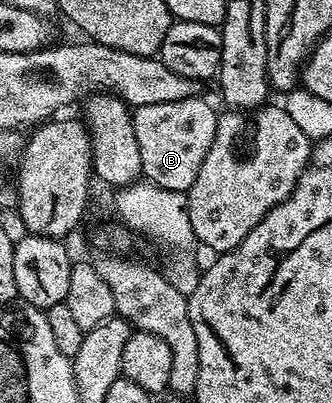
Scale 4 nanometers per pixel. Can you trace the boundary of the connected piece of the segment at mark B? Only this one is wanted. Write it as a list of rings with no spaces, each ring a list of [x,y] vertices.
[[[203,97],[185,101],[165,101],[162,105],[141,105],[134,108],[131,120],[137,145],[141,149],[142,178],[164,189],[186,192],[201,173],[201,161],[213,145],[219,115]]]

